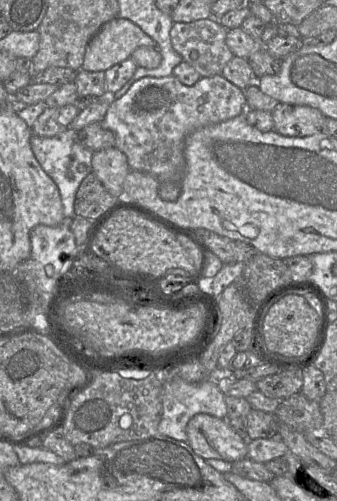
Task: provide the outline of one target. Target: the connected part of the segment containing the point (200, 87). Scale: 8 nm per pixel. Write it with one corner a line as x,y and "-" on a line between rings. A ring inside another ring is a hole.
173,74
166,77
143,77
132,84
119,99
111,101
102,127
115,135
115,147
126,157
130,170
148,173
159,181
158,194
165,201
176,201
181,194
181,179
185,168
185,141
194,131
232,119
247,108
244,90
223,75
201,77
192,86
184,85

